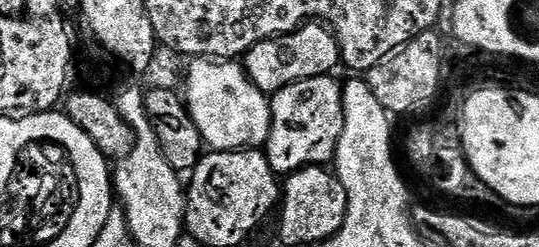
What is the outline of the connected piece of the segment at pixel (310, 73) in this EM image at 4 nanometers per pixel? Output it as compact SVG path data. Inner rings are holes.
M307 23L282 37L269 37L267 41L256 43L244 54L246 74L254 86L267 95L279 93L297 81L331 76L335 72L334 68L339 68L339 65L338 40L322 23Z

